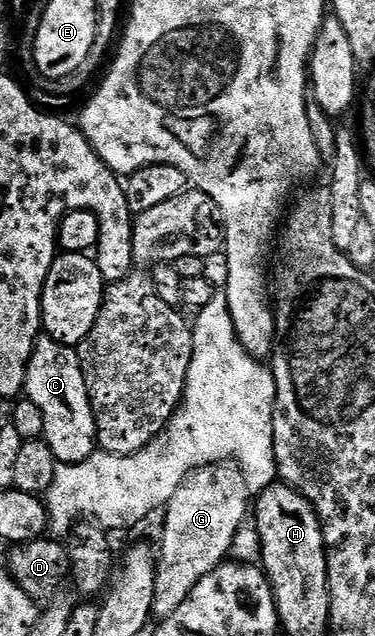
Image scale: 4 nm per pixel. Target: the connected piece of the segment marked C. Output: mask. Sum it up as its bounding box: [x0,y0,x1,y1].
[24,335,98,464]

